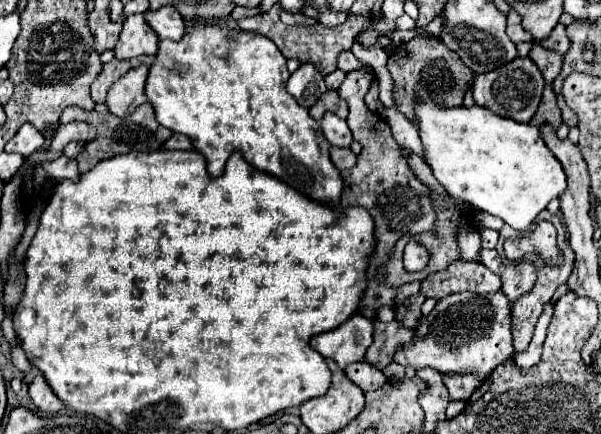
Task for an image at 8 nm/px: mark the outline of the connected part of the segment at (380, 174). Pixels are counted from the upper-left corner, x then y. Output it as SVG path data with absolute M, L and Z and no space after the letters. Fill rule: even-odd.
M364 65L358 71L346 73L346 79L338 87L338 95L350 107L346 121L348 121L348 127L352 129L354 141L358 141L364 147L362 153L358 155L358 163L352 169L342 173L344 193L342 193L340 209L344 213L348 207L364 207L372 215L374 227L376 227L376 247L370 255L370 267L366 271L368 287L366 287L362 301L360 301L360 313L364 313L368 319L374 319L380 307L384 307L384 305L398 307L398 303L404 303L410 295L416 295L420 291L420 281L412 281L412 283L406 283L396 289L390 289L386 285L378 285L374 279L374 271L378 265L382 265L386 261L394 243L400 237L418 235L424 231L434 231L434 207L430 203L430 189L412 175L412 169L408 167L400 145L394 141L392 131L388 129L388 123L378 113L372 113L366 107L364 95L368 93L372 79L374 79L372 67Z

